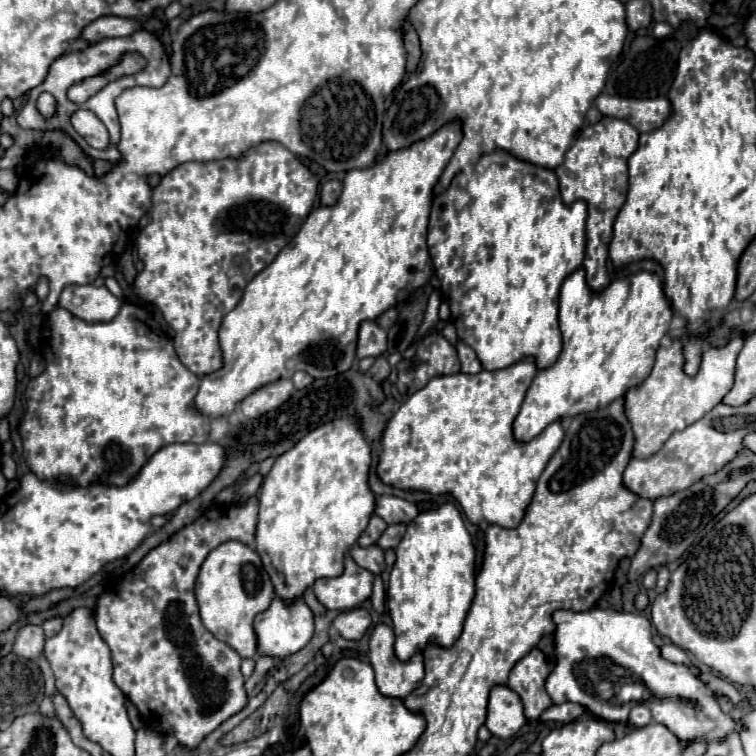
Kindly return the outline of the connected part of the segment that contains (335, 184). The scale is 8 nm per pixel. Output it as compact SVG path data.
M329 179L329 181L325 181L323 185L321 185L321 203L323 205L333 205L337 199L339 199L339 195L341 195L341 181L339 179Z

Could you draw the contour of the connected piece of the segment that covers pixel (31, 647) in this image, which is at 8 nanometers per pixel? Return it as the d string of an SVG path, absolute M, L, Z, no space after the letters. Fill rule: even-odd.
M25 625L19 629L13 641L13 651L25 659L37 659L39 653L43 651L43 645L45 645L43 629L37 625Z

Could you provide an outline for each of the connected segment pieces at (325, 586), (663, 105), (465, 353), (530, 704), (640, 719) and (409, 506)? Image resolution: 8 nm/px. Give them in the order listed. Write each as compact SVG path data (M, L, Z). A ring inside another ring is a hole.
M345 555L345 571L335 579L317 579L313 583L315 597L321 605L335 611L347 611L359 607L371 597L373 573L359 567L351 555Z
M599 95L595 99L595 107L601 111L601 115L625 119L639 133L649 133L659 129L665 123L665 119L671 115L671 105L669 99L665 97L629 99L629 97Z
M461 339L457 341L457 353L459 353L459 359L461 359L461 371L463 373L479 373L483 369L475 351L469 345L465 345Z
M535 647L523 659L519 659L509 673L507 687L521 697L525 715L531 721L535 721L545 709L553 705L551 697L545 691L545 679L551 675L551 669L553 661Z
M637 703L633 709L631 709L631 715L629 715L629 723L633 727L641 727L641 725L647 725L651 721L651 711L647 709L645 703Z
M379 495L375 515L379 515L385 523L393 525L393 523L411 523L419 515L419 511L415 503L407 499L395 495Z

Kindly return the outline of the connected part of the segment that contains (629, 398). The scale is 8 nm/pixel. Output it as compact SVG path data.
M733 331L727 345L705 347L701 353L701 365L697 375L687 375L683 371L685 355L681 339L673 339L671 347L659 347L655 365L647 379L631 387L625 395L625 413L635 433L633 457L651 457L663 447L671 433L683 431L721 403L721 399L731 391L731 385L735 381L735 361L739 349L743 347L743 341L743 333Z

